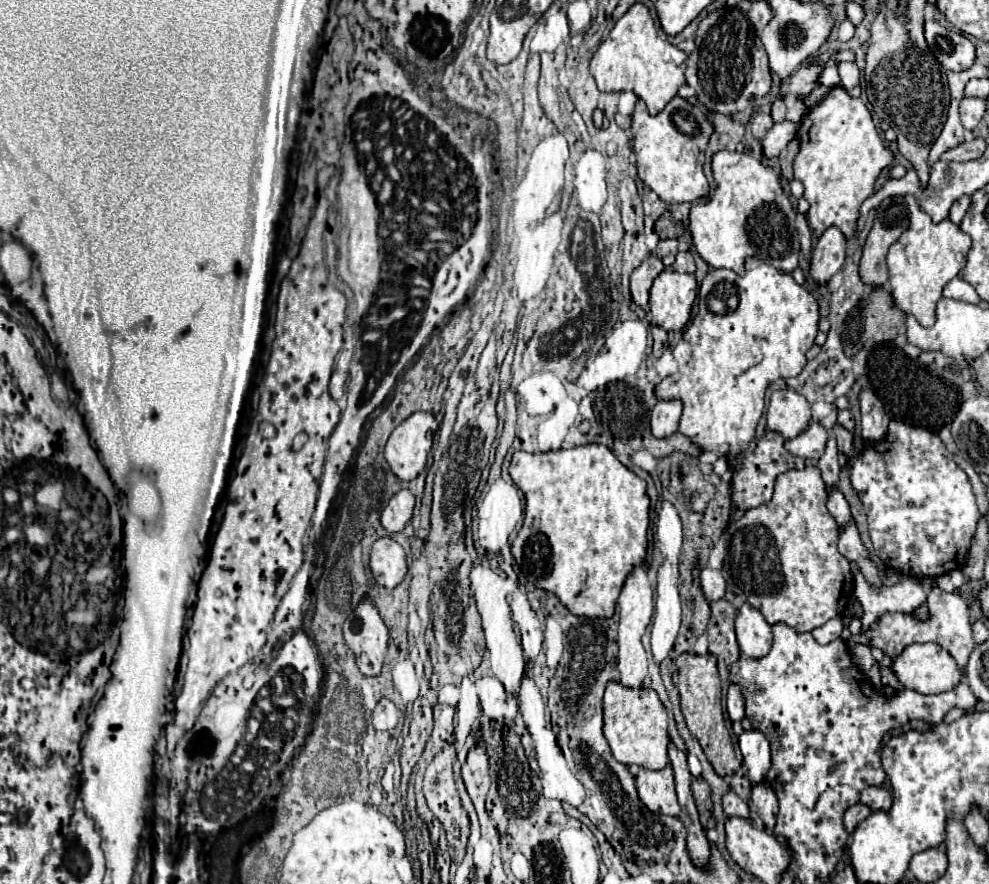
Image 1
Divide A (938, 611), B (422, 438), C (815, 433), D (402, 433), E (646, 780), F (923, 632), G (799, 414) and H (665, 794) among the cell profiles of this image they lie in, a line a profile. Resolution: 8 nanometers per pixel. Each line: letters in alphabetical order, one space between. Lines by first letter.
A F
B D
C
E H
G

